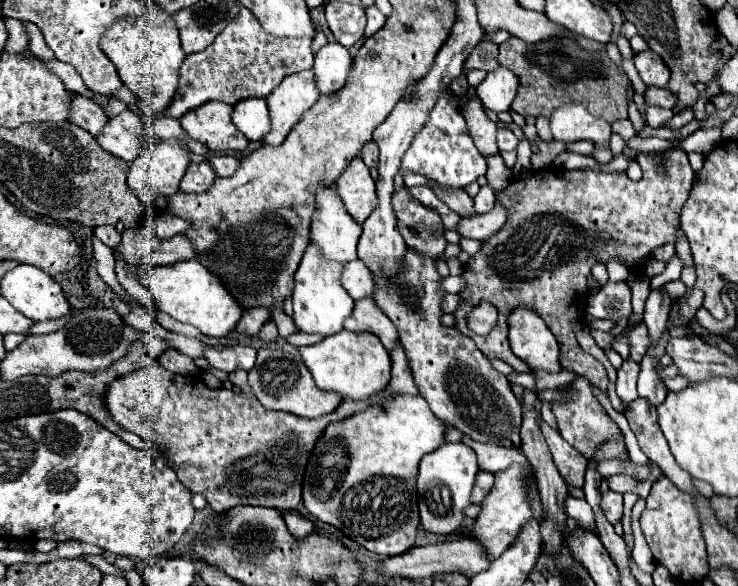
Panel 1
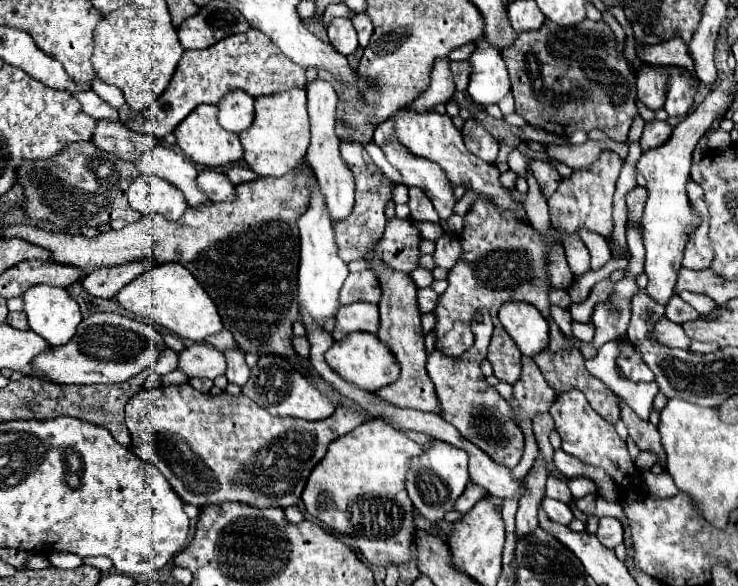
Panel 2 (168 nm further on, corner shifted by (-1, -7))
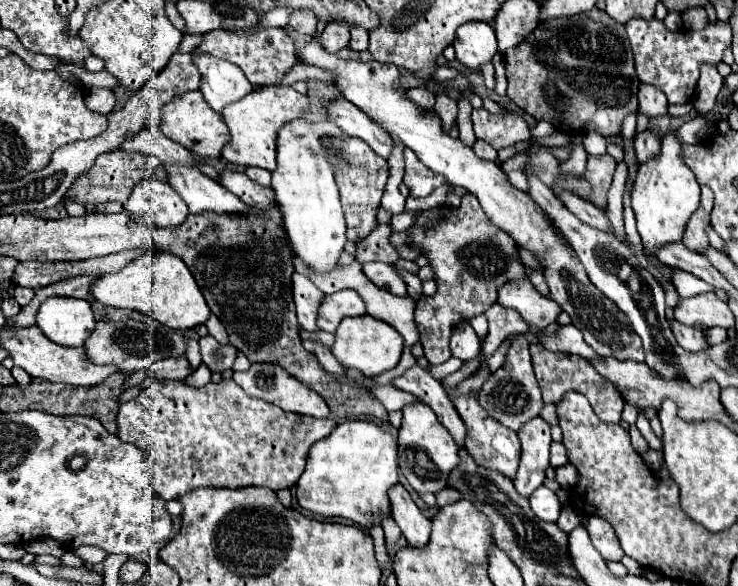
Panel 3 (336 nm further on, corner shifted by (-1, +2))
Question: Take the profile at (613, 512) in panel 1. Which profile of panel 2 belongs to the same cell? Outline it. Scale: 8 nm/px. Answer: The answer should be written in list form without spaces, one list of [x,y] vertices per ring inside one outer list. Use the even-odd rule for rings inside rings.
[[[601,518],[599,530],[595,536],[605,548],[613,550],[615,546],[619,546],[623,542],[623,526],[617,518]]]

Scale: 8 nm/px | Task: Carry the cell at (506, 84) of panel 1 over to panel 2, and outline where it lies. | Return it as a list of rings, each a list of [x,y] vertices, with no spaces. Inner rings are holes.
[[[485,38],[475,42],[475,50],[467,62],[471,62],[473,66],[473,74],[467,88],[473,102],[481,106],[497,104],[511,90],[509,74],[501,52],[493,50],[493,46],[485,42]]]

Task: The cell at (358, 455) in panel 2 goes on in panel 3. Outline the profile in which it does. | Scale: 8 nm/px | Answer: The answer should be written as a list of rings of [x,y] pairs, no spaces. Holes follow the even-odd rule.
[[[345,421],[333,429],[333,433],[321,441],[317,441],[307,459],[307,467],[297,481],[297,501],[303,509],[319,513],[321,517],[343,517],[349,519],[363,529],[371,529],[373,525],[381,525],[385,517],[391,513],[391,501],[387,491],[399,483],[397,473],[397,437],[379,427],[373,421]]]

